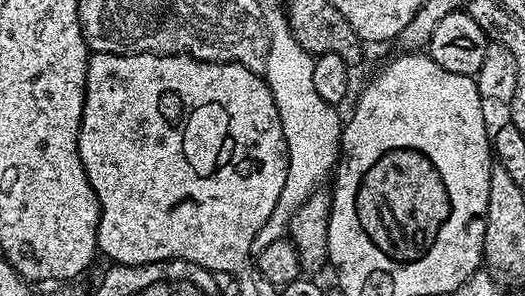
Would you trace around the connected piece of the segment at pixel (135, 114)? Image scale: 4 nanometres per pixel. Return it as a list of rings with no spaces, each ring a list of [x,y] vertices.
[[[95,52],[91,55],[90,65],[86,71],[86,97],[84,98],[84,114],[80,122],[80,134],[78,135],[78,149],[80,150],[80,162],[84,162],[84,170],[92,182],[92,190],[96,190],[98,205],[102,207],[100,222],[98,223],[98,250],[110,262],[120,264],[161,264],[171,260],[184,260],[187,264],[195,264],[206,268],[209,272],[223,274],[222,272],[238,272],[246,263],[252,260],[250,247],[252,238],[256,238],[256,230],[268,222],[272,210],[276,210],[276,202],[280,202],[280,190],[284,190],[284,182],[288,174],[288,154],[284,142],[284,130],[280,126],[280,114],[276,110],[276,102],[272,98],[272,90],[267,86],[265,79],[259,73],[248,70],[243,64],[209,64],[203,60],[197,60],[191,56],[157,56],[147,52],[138,52],[135,56],[117,56],[111,52]]]

